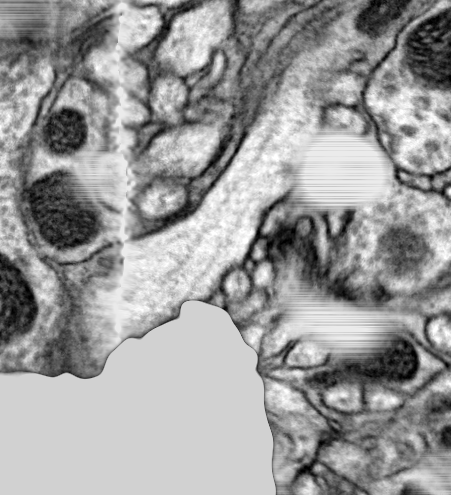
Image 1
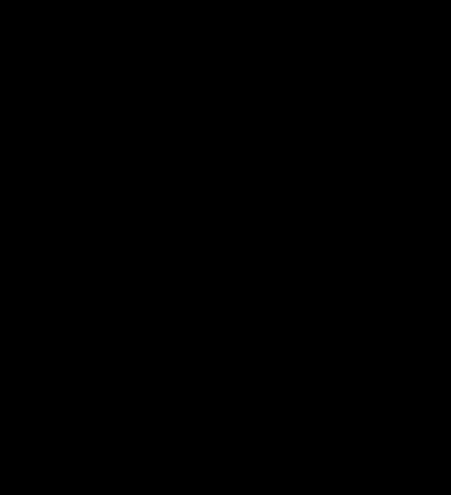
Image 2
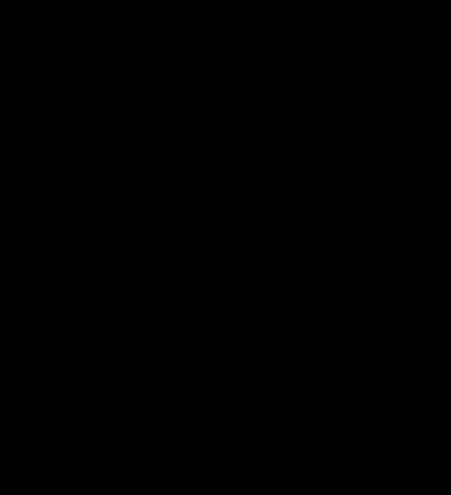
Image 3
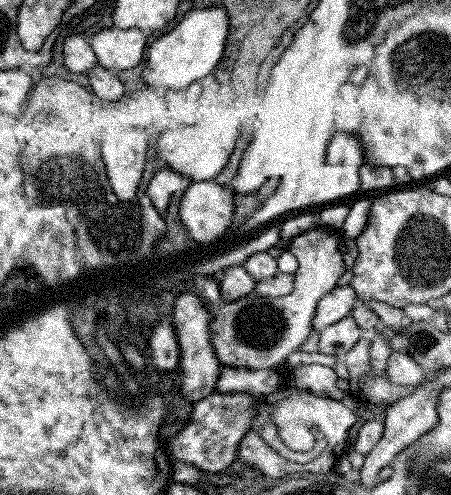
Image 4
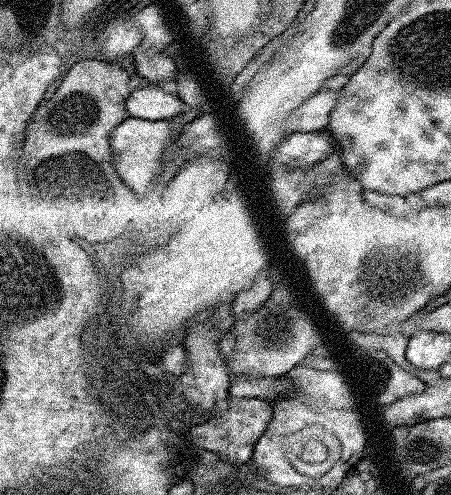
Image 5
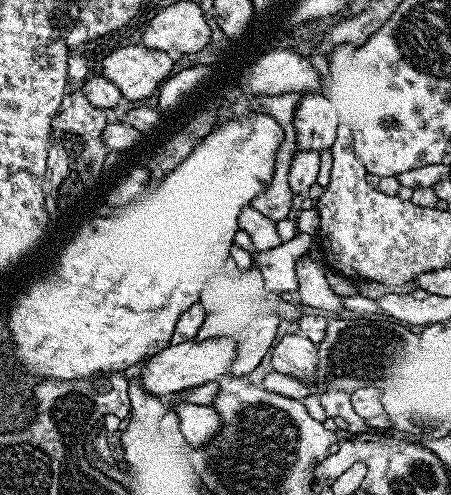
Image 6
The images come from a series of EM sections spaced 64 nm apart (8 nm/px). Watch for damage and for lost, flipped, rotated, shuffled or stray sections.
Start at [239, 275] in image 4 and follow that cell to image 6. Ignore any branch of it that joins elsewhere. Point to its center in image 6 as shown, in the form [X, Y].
[188, 325]

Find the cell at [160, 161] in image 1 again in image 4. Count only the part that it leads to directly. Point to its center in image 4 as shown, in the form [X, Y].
[196, 152]

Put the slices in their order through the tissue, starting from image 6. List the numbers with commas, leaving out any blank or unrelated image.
6, 1, 5, 4

